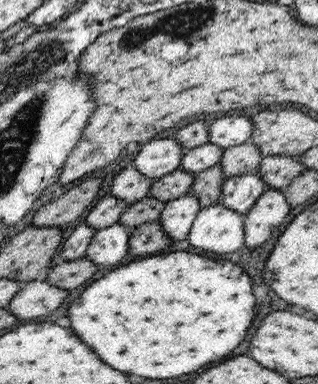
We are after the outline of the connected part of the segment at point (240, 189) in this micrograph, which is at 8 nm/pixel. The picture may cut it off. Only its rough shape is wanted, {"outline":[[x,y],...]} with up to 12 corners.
{"outline":[[257,172],[226,177],[218,204],[245,215],[266,190]]}

